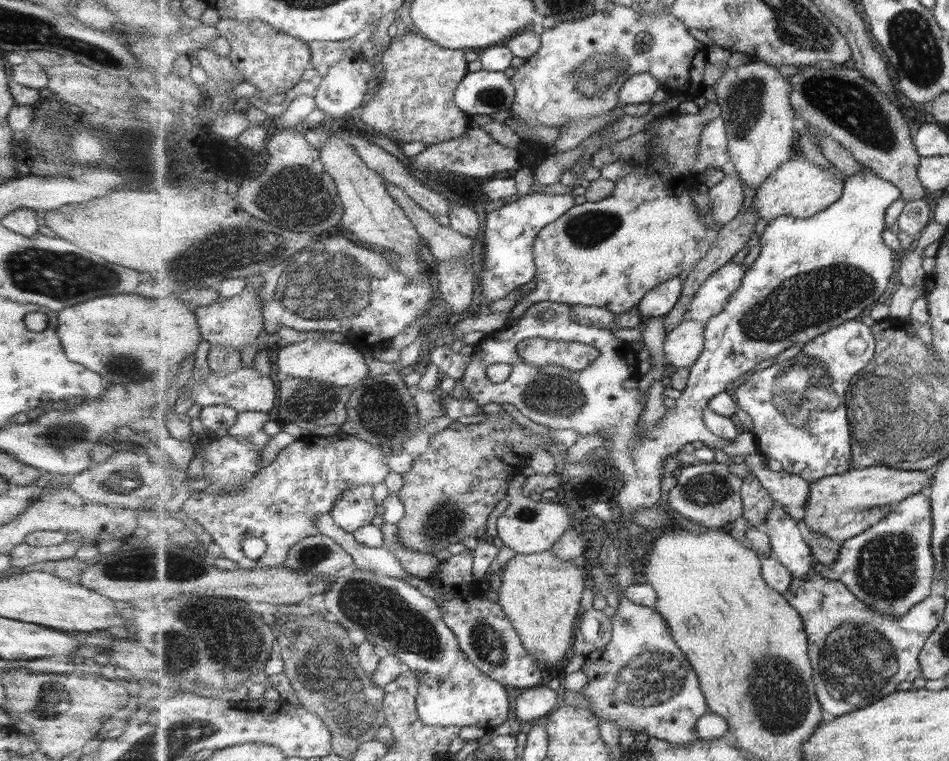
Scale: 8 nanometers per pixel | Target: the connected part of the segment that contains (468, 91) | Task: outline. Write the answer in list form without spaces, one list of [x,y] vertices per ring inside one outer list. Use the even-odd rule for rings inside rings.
[[[480,69],[467,73],[456,90],[455,102],[469,115],[509,110],[516,94],[511,77],[503,72]]]

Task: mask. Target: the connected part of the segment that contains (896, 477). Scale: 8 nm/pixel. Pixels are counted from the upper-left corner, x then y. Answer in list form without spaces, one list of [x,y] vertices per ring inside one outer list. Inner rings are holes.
[[[887,466],[852,469],[845,474],[826,477],[811,484],[808,503],[804,508],[805,524],[815,532],[843,542],[873,528],[890,513],[891,504],[904,501],[932,486],[927,471],[897,470]],[[888,505],[889,507],[885,507]]]

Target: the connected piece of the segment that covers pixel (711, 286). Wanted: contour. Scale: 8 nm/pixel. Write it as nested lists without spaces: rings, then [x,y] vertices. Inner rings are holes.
[[[728,262],[699,289],[686,310],[686,320],[705,323],[717,316],[744,282],[749,264]]]

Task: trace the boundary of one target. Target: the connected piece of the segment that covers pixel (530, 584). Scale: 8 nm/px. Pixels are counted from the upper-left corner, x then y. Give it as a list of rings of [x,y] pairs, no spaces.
[[[578,523],[569,527],[553,548],[535,554],[517,553],[502,570],[498,602],[516,626],[524,645],[550,667],[563,660],[572,648],[577,620],[581,615],[581,596],[585,590],[585,576],[573,560],[588,552],[588,544],[581,536]]]

